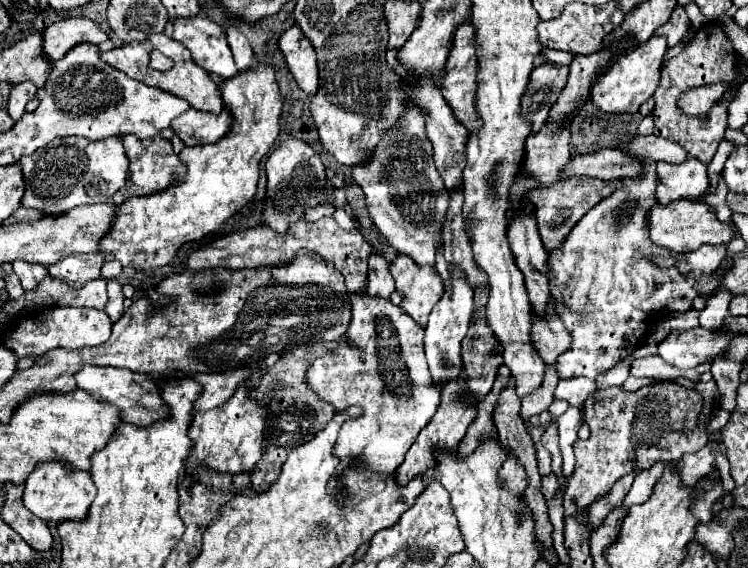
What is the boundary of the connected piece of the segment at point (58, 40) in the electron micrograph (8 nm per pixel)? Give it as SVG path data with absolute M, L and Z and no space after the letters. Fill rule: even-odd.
M87 17L63 19L57 23L51 23L43 31L43 49L51 61L57 61L79 43L101 45L107 39L109 39L107 33L103 33L101 27Z

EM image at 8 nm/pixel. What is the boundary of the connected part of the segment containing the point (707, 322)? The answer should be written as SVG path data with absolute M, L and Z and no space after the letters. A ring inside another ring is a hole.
M721 289L717 295L709 297L705 309L699 315L699 325L707 329L721 329L729 313L729 301L731 301L731 293L727 289Z

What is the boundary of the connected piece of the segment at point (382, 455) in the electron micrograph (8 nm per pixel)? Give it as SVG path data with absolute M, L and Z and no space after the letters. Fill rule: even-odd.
M353 295L353 317L347 329L347 341L337 345L325 357L311 363L307 383L315 393L335 407L335 413L351 405L363 407L361 419L343 423L337 439L341 453L339 473L349 465L369 467L379 473L393 473L419 431L431 421L441 401L441 389L431 385L431 375L423 353L423 329L397 305L383 297ZM357 347L363 349L363 353Z

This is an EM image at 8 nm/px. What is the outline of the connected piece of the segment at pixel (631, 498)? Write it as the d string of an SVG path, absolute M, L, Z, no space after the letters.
M655 463L651 469L647 469L647 471L641 471L637 477L635 477L635 481L633 481L633 487L631 487L631 491L627 493L627 497L625 497L625 501L623 501L623 505L625 505L625 509L629 509L631 505L637 505L637 503L645 503L649 497L651 497L651 493L653 493L653 489L655 489L655 481L659 481L659 477L661 477L661 473L663 473L663 469L665 467L675 467L677 463Z

